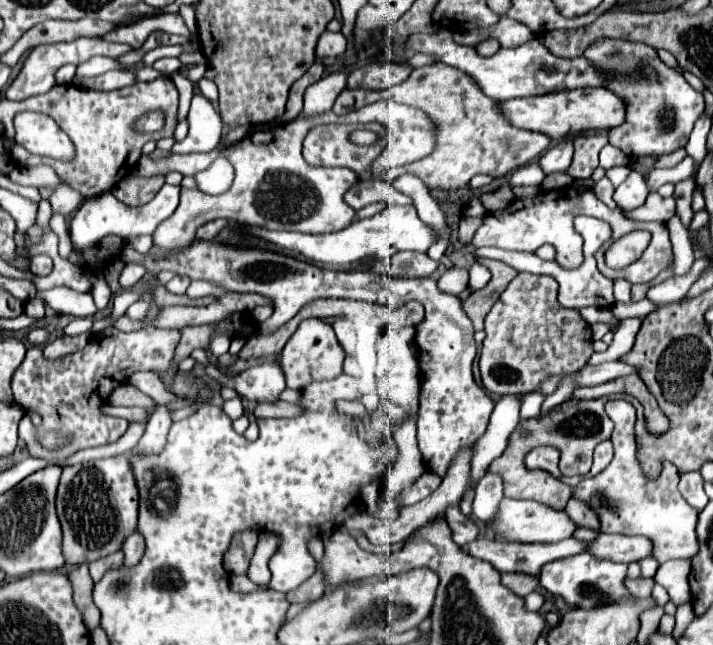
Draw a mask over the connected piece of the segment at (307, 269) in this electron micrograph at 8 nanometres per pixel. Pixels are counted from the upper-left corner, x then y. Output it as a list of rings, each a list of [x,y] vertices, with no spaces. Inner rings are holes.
[[[195,239],[181,251],[175,251],[167,257],[151,257],[137,253],[133,247],[125,245],[121,253],[123,261],[135,261],[143,265],[149,273],[159,271],[173,271],[175,275],[185,275],[189,279],[203,279],[209,281],[225,291],[247,291],[259,293],[273,301],[275,311],[273,315],[259,325],[261,333],[273,333],[281,325],[285,325],[305,303],[313,299],[357,299],[369,303],[381,303],[389,309],[399,309],[407,301],[419,301],[425,307],[425,321],[415,325],[415,345],[417,345],[417,361],[421,373],[421,409],[417,417],[417,443],[423,455],[425,467],[445,477],[451,461],[457,453],[481,433],[485,433],[485,425],[489,423],[493,401],[491,397],[475,383],[471,367],[477,353],[475,339],[473,339],[473,323],[465,317],[461,309],[461,299],[451,293],[443,293],[437,287],[435,277],[425,277],[417,281],[401,281],[401,279],[387,279],[367,271],[333,271],[321,269],[313,263],[281,255],[275,251],[265,249],[251,249],[251,247],[231,247],[219,241],[199,241]]]

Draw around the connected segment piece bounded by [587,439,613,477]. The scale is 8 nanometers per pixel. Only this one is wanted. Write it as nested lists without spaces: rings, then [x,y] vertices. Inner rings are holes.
[[[607,439],[607,441],[599,443],[599,445],[597,445],[597,449],[595,449],[595,453],[593,453],[593,467],[591,467],[591,471],[587,473],[587,477],[591,477],[591,475],[597,475],[597,473],[599,473],[603,467],[607,467],[607,465],[609,465],[609,461],[611,461],[612,458],[612,442]]]

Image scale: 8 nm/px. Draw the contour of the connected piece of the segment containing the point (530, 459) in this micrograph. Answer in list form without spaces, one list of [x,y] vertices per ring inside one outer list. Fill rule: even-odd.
[[[547,445],[547,447],[535,447],[535,449],[531,449],[525,455],[525,467],[527,469],[549,471],[551,475],[555,475],[557,479],[565,481],[571,487],[575,487],[583,479],[583,477],[565,477],[565,475],[561,475],[557,463],[559,463],[559,449],[557,447],[551,447],[551,445]]]

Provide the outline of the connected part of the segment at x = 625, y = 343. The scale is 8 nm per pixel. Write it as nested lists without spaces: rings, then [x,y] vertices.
[[[625,319],[625,321],[619,325],[619,329],[617,329],[617,333],[615,333],[615,339],[613,339],[613,343],[609,345],[609,349],[603,351],[603,353],[593,353],[593,357],[591,357],[589,363],[617,361],[621,355],[625,355],[627,351],[631,351],[639,327],[641,327],[641,319]]]

